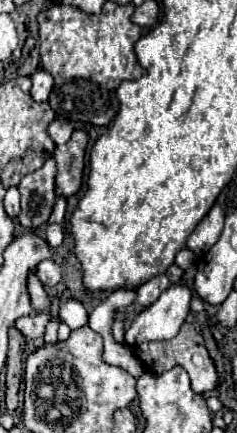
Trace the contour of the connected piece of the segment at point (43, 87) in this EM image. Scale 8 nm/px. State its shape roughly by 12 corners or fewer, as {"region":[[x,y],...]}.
{"region":[[47,71],[31,75],[31,97],[47,101],[53,89],[53,75]]}

